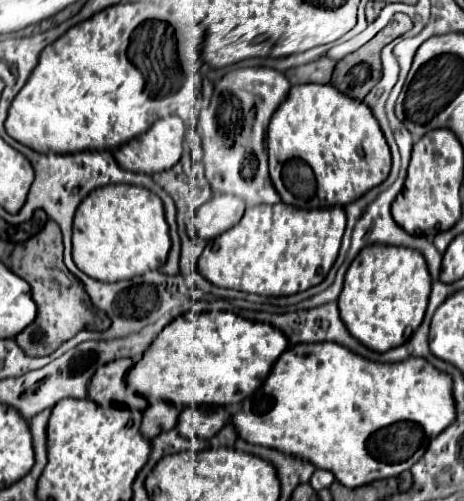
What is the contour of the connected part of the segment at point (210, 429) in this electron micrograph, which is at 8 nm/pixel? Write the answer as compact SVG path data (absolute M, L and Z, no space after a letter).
M183 409L177 431L189 439L211 439L229 419L225 409Z

